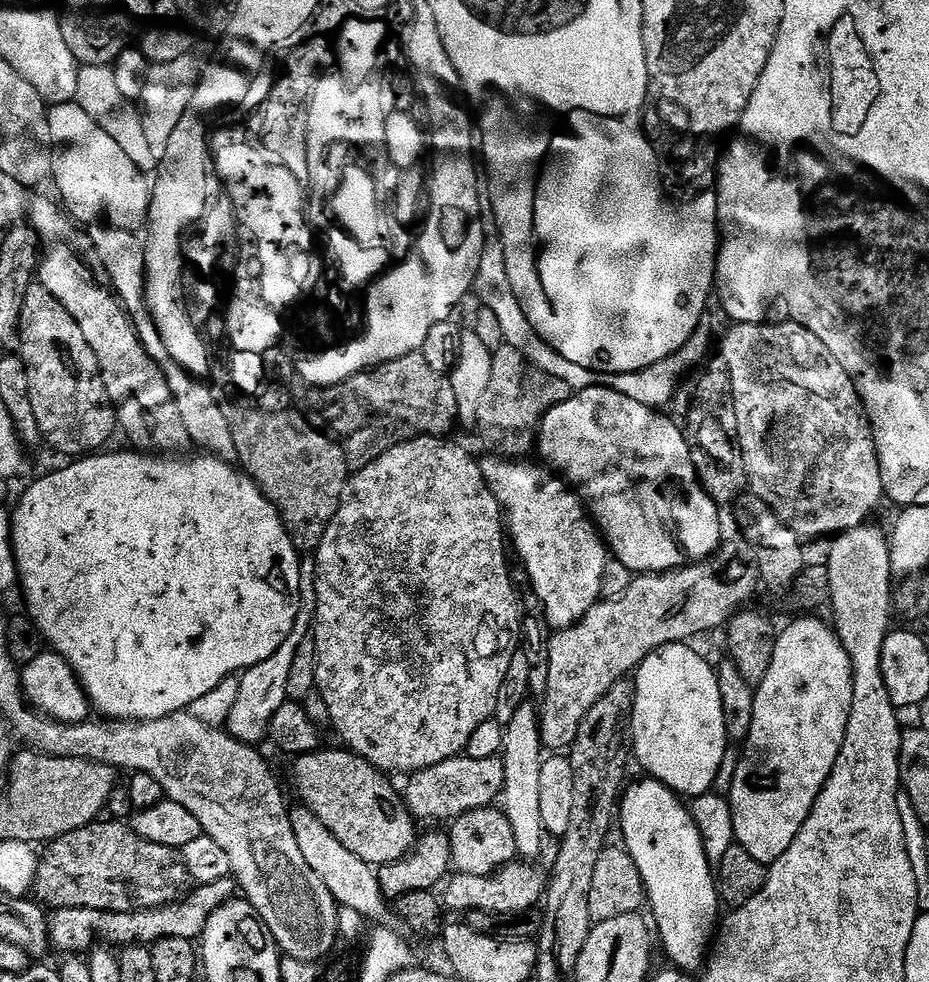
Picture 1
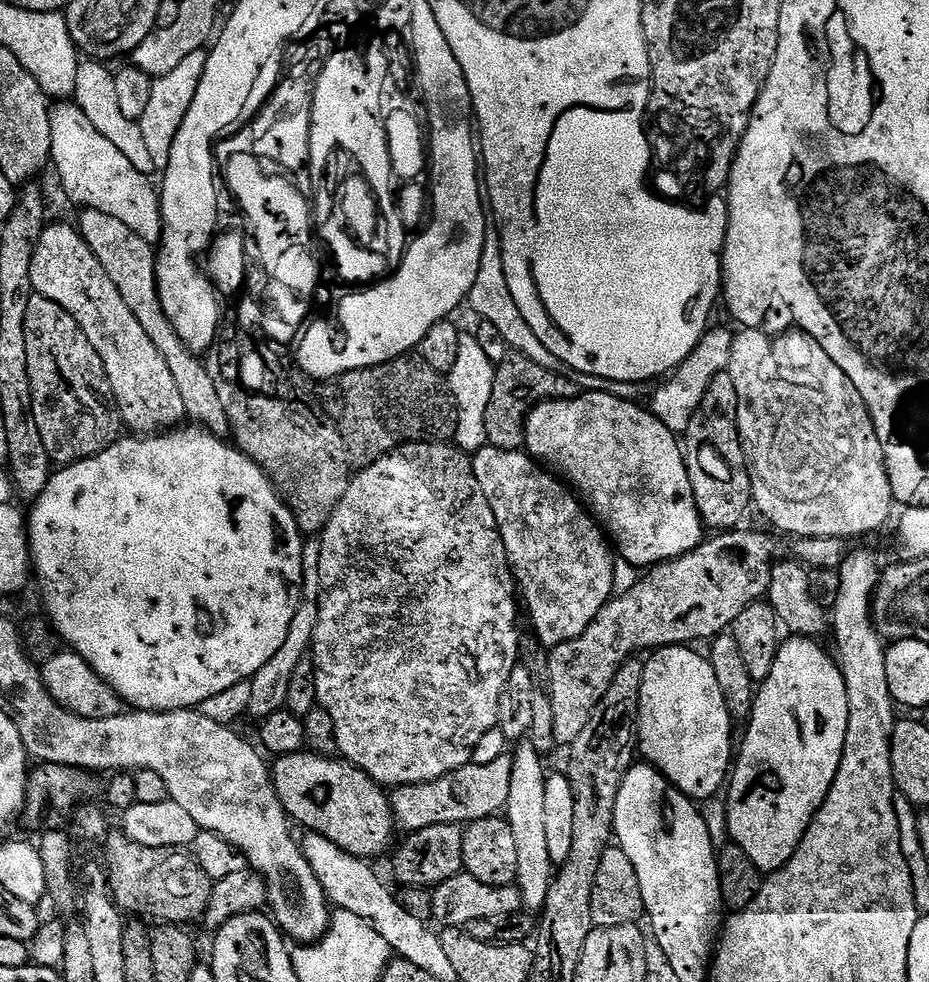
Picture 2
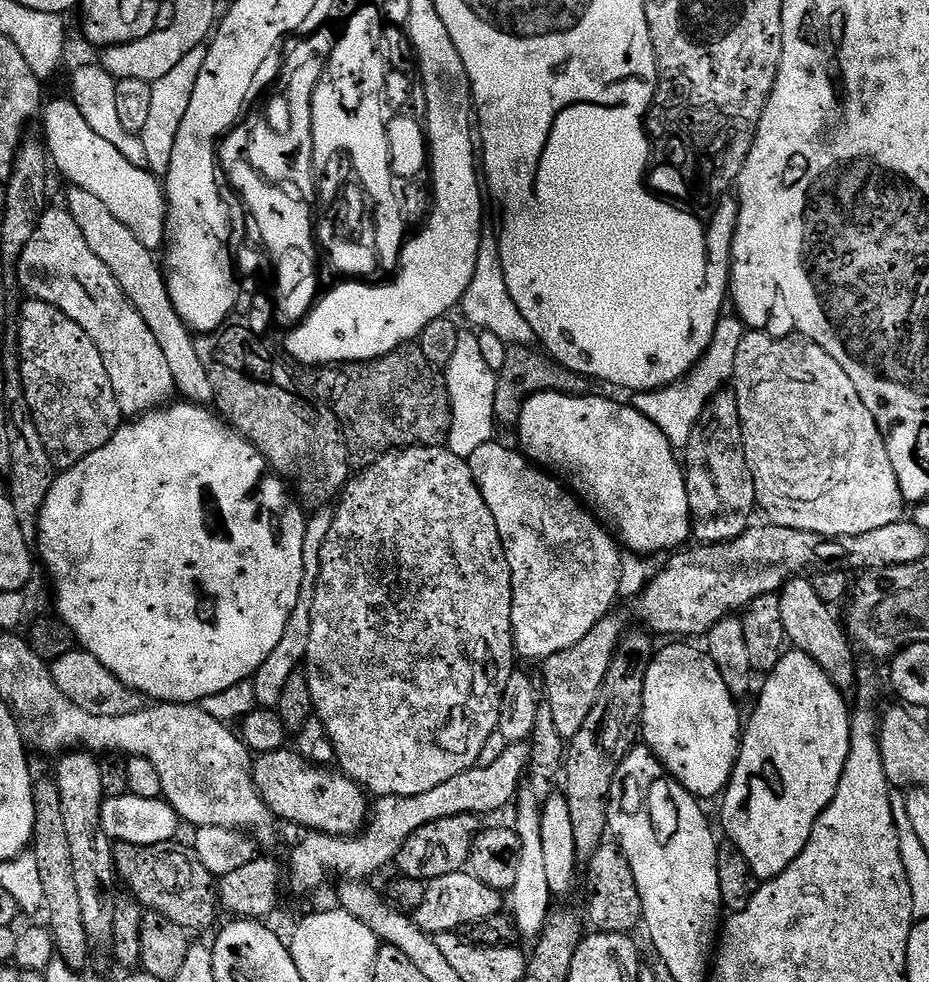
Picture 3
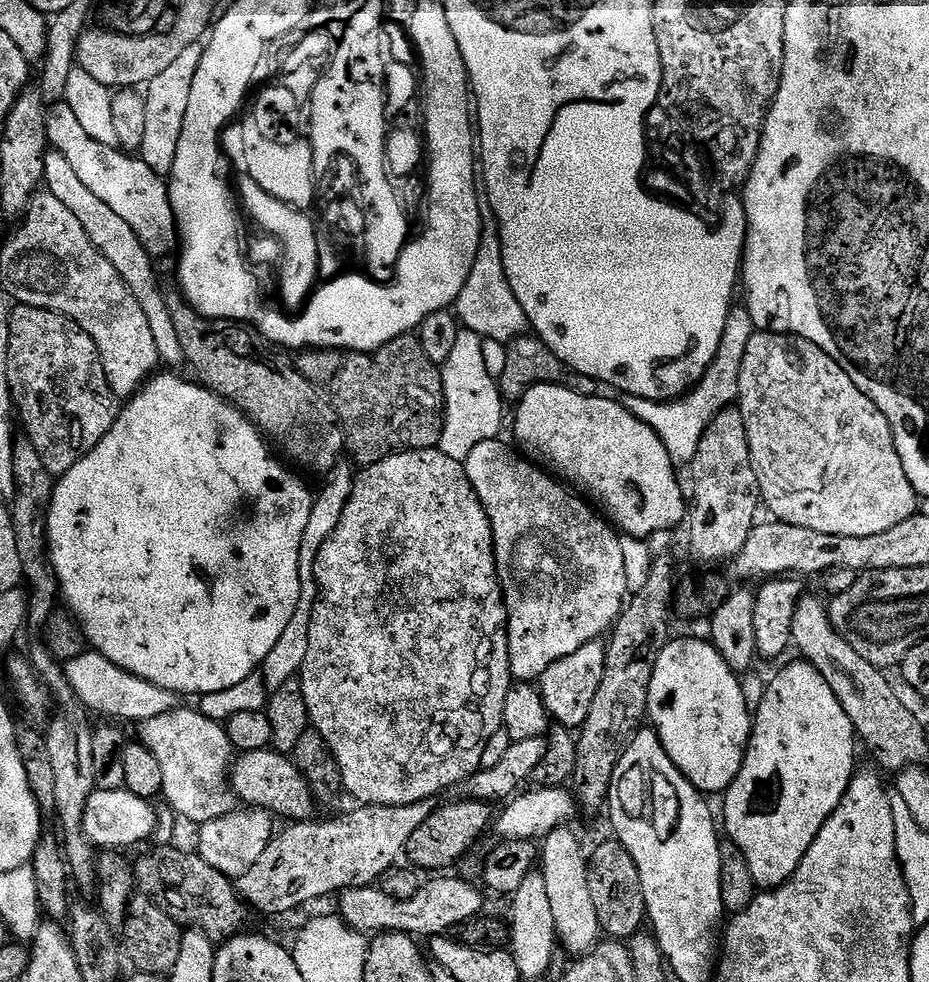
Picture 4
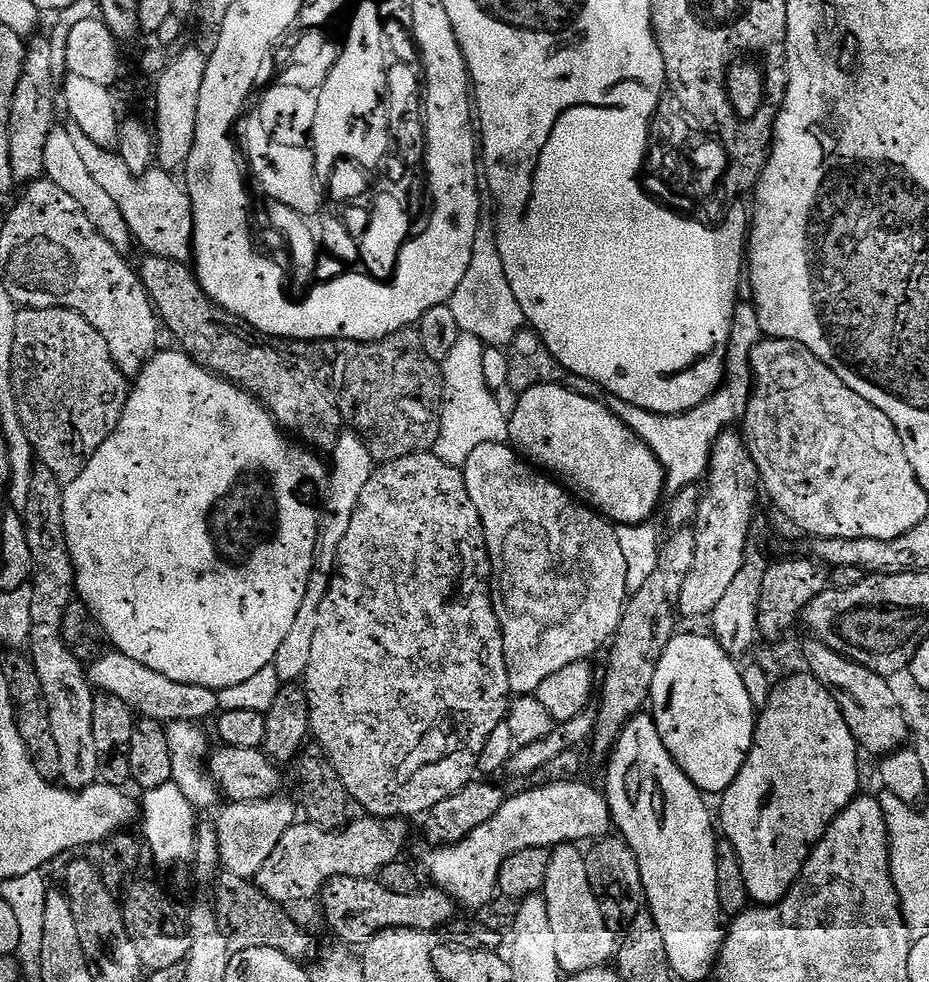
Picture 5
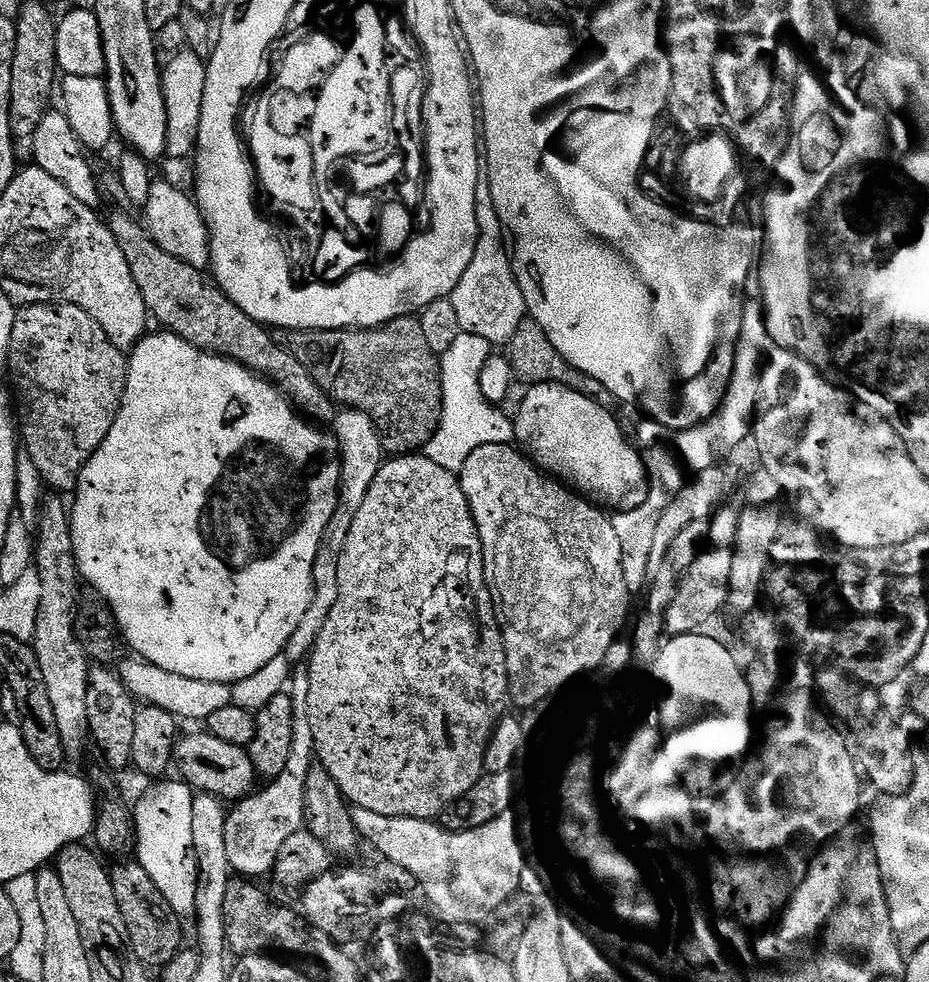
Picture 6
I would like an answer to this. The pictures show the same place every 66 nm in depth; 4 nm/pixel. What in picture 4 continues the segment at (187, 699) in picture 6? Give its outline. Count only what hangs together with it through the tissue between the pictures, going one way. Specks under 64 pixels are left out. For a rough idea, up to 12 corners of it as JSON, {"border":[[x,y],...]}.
{"border":[[95,650],[63,669],[77,700],[139,726],[175,692]]}

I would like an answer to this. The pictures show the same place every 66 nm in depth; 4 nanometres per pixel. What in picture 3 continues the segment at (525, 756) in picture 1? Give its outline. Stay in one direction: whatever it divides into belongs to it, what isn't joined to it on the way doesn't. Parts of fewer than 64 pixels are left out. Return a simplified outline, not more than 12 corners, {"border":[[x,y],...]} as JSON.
{"border":[[541,797],[515,801],[522,842],[506,900],[521,937],[535,941],[553,911],[542,854]]}

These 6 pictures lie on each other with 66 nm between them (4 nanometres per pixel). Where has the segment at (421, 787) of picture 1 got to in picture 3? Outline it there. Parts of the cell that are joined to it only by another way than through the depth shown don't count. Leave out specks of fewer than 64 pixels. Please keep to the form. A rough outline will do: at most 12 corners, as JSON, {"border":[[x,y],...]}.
{"border":[[531,743],[426,794],[381,796],[362,834],[305,835],[288,860],[300,892],[367,881],[414,830],[511,805]]}

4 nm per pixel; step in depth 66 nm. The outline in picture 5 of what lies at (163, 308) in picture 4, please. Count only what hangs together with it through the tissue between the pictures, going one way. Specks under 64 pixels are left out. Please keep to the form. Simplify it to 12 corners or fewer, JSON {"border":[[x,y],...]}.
{"border":[[67,127],[46,138],[44,176],[82,206],[114,250],[134,248],[114,198],[98,186]]}

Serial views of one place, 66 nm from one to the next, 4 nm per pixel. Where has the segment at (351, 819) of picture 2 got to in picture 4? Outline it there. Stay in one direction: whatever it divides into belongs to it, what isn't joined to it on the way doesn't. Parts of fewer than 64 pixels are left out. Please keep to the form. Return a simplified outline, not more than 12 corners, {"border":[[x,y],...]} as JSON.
{"border":[[285,753],[235,757],[232,788],[249,809],[304,822],[314,795]]}

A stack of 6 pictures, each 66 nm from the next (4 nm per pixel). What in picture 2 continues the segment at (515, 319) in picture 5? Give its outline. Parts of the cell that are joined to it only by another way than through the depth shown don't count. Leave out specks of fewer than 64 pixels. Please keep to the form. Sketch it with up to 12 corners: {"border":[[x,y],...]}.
{"border":[[486,226],[467,303],[509,349],[538,366],[560,360],[538,342],[506,286],[500,229]]}

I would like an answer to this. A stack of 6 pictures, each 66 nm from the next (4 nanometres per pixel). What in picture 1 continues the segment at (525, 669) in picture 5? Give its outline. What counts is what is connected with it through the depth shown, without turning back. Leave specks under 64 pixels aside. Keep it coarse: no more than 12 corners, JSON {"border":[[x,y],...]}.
{"border":[[480,460],[552,630],[601,599],[610,552],[547,467]]}

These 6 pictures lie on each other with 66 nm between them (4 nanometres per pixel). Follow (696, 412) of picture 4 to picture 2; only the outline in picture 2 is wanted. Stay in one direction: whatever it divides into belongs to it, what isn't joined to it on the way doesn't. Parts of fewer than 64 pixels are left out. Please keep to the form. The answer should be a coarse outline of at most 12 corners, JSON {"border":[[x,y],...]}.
{"border":[[709,327],[653,394],[650,410],[687,433],[706,386],[728,370],[733,329]]}

